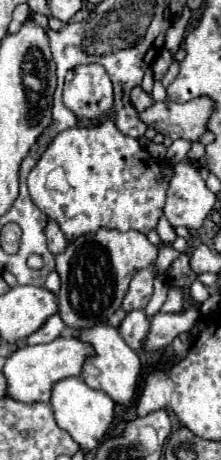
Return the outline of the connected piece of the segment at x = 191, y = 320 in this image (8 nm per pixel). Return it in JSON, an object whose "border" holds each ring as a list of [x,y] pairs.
{"border":[[[190,305],[182,313],[156,313],[150,321],[150,333],[144,341],[146,351],[156,351],[170,345],[178,335],[190,333],[200,317],[200,307]]]}

